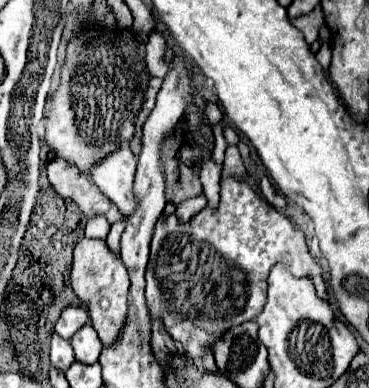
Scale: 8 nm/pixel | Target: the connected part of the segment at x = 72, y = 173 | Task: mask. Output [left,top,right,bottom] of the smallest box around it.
[47,158,123,224]

